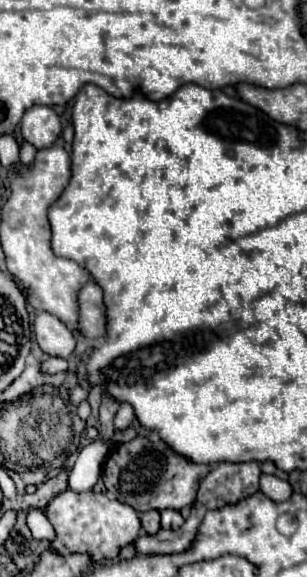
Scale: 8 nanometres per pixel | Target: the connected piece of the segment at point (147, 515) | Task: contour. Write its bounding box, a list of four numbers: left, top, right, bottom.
[140,510,160,536]

